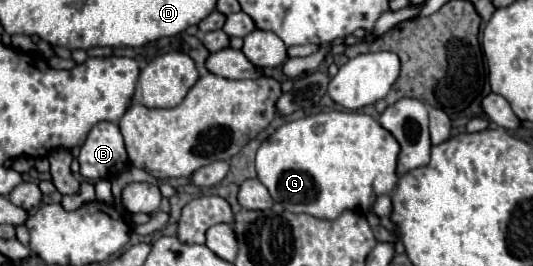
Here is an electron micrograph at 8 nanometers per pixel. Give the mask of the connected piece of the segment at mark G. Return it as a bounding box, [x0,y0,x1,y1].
[255,111,399,219]

